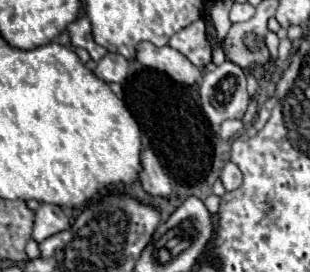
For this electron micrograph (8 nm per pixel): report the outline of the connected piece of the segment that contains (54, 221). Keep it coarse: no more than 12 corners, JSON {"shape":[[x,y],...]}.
{"shape":[[42,203],[32,239],[42,243],[70,227],[62,207]]}

